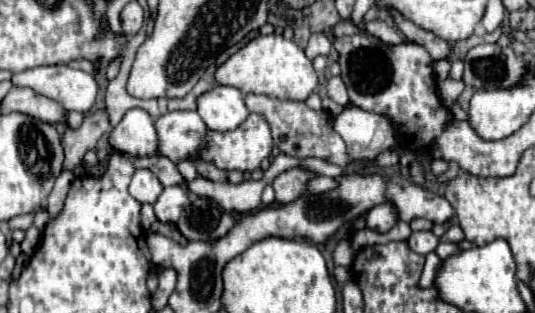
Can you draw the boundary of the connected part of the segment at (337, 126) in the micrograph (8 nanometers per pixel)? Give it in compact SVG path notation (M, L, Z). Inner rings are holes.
M356 105L344 107L334 117L334 131L344 139L350 161L372 161L396 145L396 129L392 121Z

